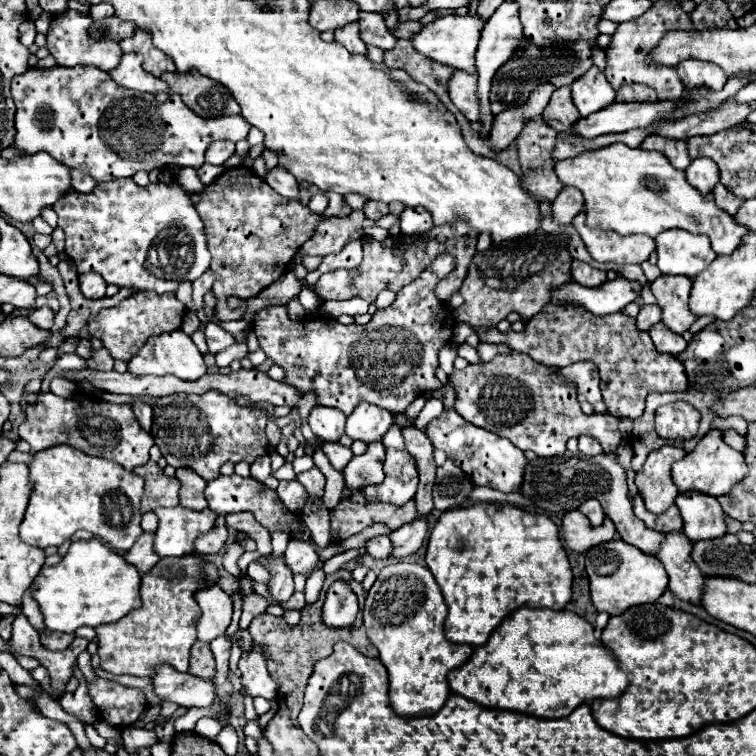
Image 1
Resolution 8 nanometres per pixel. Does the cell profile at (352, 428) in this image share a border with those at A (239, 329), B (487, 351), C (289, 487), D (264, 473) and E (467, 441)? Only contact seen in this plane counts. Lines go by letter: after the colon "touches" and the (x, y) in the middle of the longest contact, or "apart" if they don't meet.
A: apart
B: apart
C: apart
D: apart
E: apart

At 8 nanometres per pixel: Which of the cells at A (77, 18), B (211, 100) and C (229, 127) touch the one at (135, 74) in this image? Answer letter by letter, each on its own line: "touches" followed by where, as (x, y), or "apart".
A: touches (118, 62)
B: touches (166, 83)
C: touches (127, 88)

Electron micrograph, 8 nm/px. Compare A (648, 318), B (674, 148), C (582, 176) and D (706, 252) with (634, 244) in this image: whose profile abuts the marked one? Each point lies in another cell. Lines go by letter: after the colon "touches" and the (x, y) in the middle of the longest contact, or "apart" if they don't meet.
A: apart
B: apart
C: touches (613, 230)
D: touches (655, 244)

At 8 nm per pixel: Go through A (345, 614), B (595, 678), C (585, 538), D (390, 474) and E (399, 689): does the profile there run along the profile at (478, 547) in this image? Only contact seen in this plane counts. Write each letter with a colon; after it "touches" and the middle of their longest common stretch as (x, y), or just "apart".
A: apart
B: touches (512, 612)
C: touches (562, 539)
D: apart
E: touches (446, 609)

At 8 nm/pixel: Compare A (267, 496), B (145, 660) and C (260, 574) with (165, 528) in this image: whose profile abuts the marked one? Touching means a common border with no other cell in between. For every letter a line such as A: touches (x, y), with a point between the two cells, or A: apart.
A: touches (212, 511)
B: touches (177, 557)
C: apart

